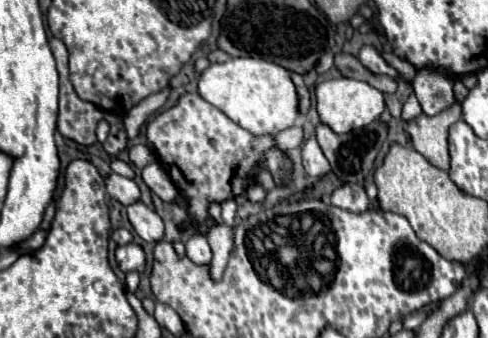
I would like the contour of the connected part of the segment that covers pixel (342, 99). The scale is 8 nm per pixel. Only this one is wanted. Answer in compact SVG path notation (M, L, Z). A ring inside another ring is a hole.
M337 77L317 85L317 111L319 111L321 123L327 123L335 133L349 133L353 129L365 127L375 119L379 119L381 113L385 111L385 97L379 89L371 87L365 81Z

